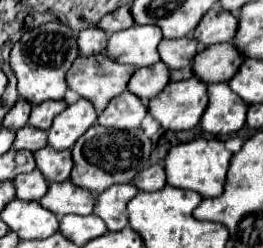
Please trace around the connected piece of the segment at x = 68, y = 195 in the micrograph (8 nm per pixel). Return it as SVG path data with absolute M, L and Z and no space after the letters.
M63 181L63 183L51 183L49 193L39 203L61 219L67 213L91 215L97 199L89 189L81 189L75 187L71 181Z

